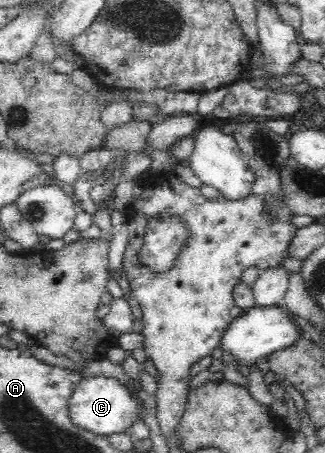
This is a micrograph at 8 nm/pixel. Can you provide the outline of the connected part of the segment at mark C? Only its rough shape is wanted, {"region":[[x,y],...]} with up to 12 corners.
{"region":[[83,378],[68,399],[72,424],[123,433],[138,403],[116,378]]}

